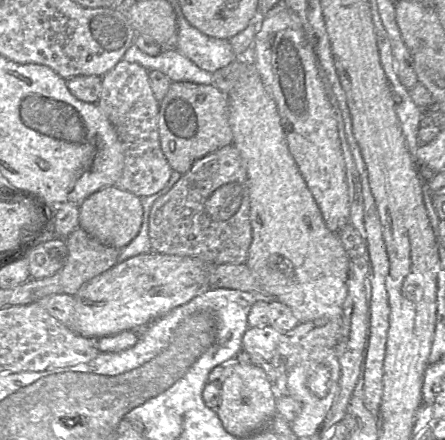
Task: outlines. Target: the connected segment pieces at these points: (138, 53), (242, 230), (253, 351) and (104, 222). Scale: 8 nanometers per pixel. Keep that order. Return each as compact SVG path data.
M132 44L125 52L123 60L137 63L148 71L158 70L165 74L171 82L187 81L203 85L213 82L212 73L199 68L175 49L164 49L159 55L150 56Z
M233 144L197 160L168 193L154 202L149 215L149 238L154 252L197 257L210 264L246 263L252 242L249 179L246 164Z
M271 326L248 328L242 339L242 350L246 351L254 363L270 362L283 333Z
M109 186L94 192L79 205L79 227L104 245L123 248L139 233L143 214L139 197L116 186Z

